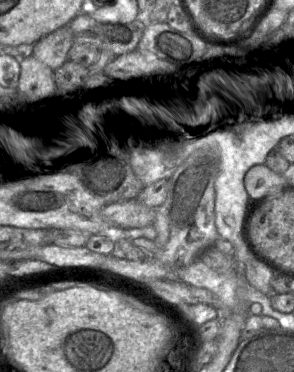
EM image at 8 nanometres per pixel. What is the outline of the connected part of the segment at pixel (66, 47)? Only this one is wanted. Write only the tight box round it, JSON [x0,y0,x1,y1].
[32,25,73,70]

